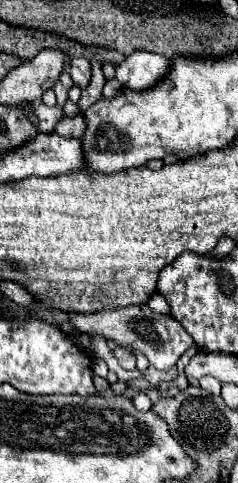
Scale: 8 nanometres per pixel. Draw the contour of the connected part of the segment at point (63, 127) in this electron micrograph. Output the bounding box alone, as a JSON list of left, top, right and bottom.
[54,114,84,138]

